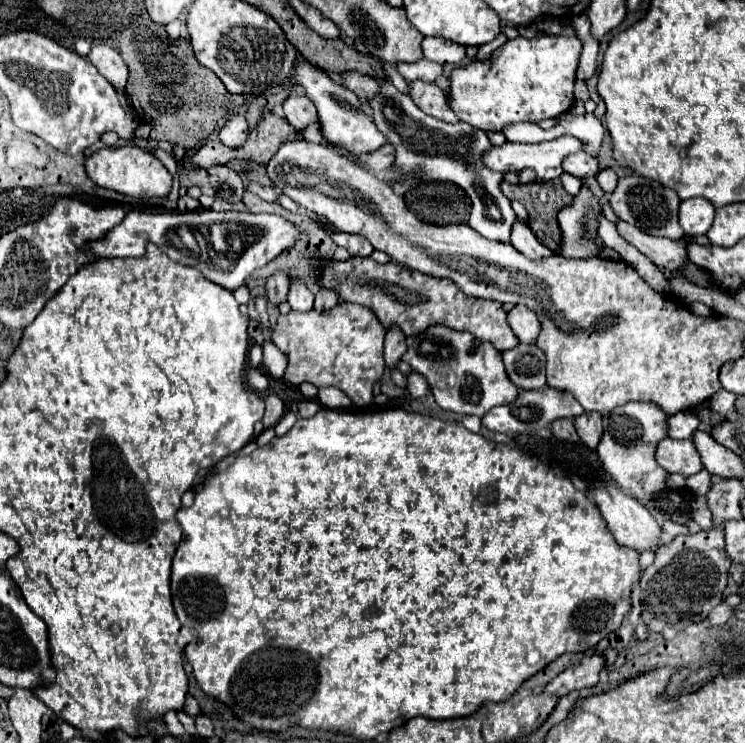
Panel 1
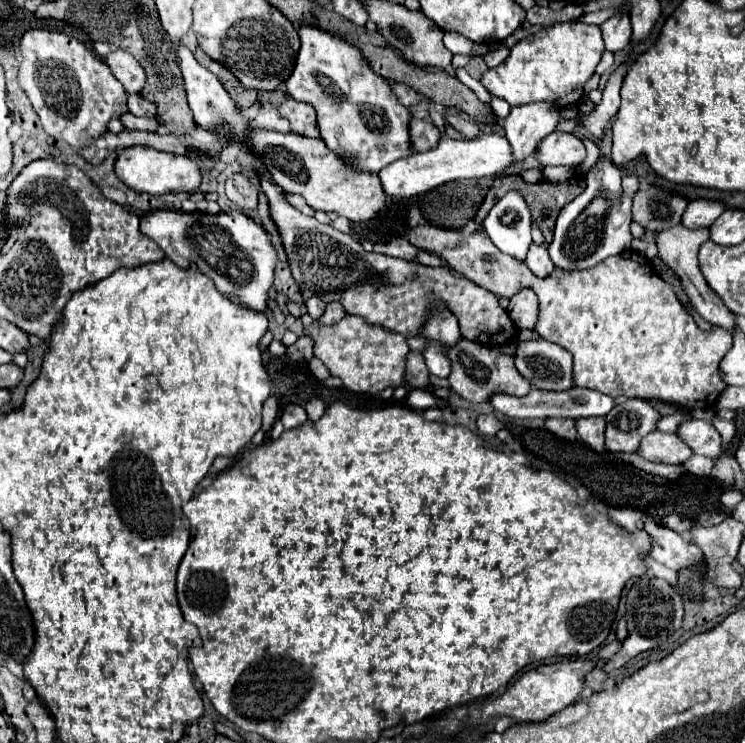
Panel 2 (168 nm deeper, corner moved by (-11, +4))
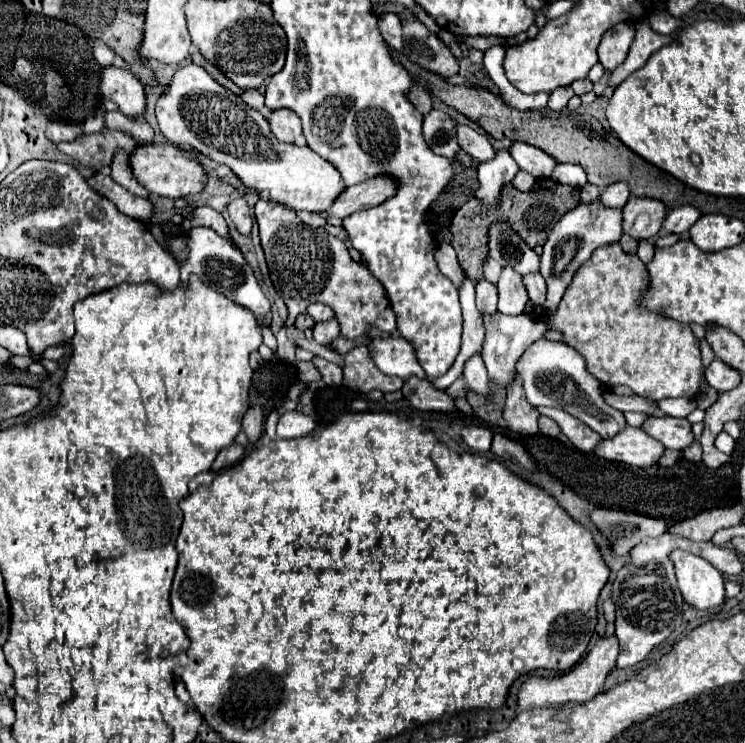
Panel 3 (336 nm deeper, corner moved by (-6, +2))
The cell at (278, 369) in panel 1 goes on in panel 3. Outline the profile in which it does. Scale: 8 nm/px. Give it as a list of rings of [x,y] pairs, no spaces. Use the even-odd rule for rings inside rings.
[[[336,318],[332,320],[326,320],[326,322],[318,322],[314,328],[312,328],[312,338],[318,342],[318,344],[328,344],[332,342],[334,338],[340,336],[340,324],[336,322]]]

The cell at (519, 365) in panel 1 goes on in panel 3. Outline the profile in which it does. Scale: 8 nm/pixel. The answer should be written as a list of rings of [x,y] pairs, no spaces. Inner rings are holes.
[[[536,340],[526,348],[526,352],[516,362],[516,372],[524,380],[524,392],[532,406],[550,406],[560,408],[568,414],[574,414],[578,420],[586,422],[592,430],[596,430],[602,438],[614,438],[618,432],[622,432],[628,422],[622,412],[610,408],[602,400],[602,384],[594,380],[586,372],[584,358],[564,342],[554,340]]]

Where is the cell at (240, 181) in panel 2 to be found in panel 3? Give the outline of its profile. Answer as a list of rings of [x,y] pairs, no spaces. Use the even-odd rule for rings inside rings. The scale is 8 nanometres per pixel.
[[[238,196],[238,198],[234,198],[228,204],[228,214],[230,214],[232,222],[236,224],[236,228],[242,234],[250,234],[250,230],[252,230],[252,218],[250,218],[250,210],[248,210],[248,204],[246,204],[244,196]]]

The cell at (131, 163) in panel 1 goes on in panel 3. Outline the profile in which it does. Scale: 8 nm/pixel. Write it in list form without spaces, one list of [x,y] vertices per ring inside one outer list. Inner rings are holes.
[[[142,144],[130,154],[130,168],[140,186],[144,186],[150,194],[168,196],[168,198],[184,198],[196,194],[206,184],[206,172],[200,162],[192,158],[188,150],[182,150],[174,144]]]

